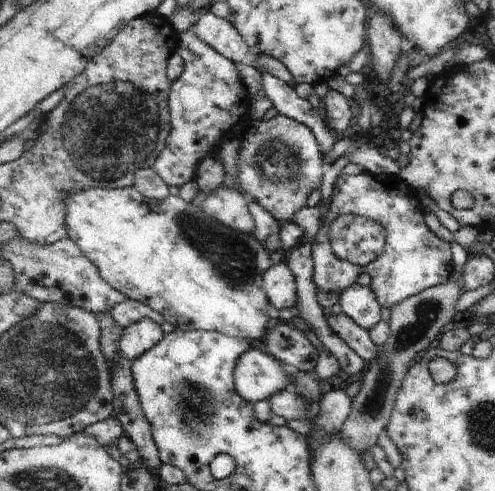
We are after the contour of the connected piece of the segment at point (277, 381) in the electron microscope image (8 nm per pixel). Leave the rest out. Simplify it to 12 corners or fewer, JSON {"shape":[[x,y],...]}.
{"shape":[[258,348],[235,366],[249,402],[292,389],[283,363]]}

